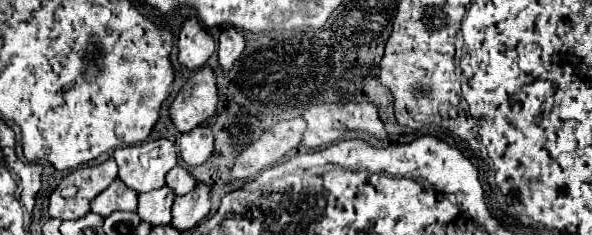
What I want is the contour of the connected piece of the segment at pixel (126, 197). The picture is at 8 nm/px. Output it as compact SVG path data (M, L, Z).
M119 178L91 202L91 212L101 216L109 216L115 210L137 210L137 192L127 188Z

